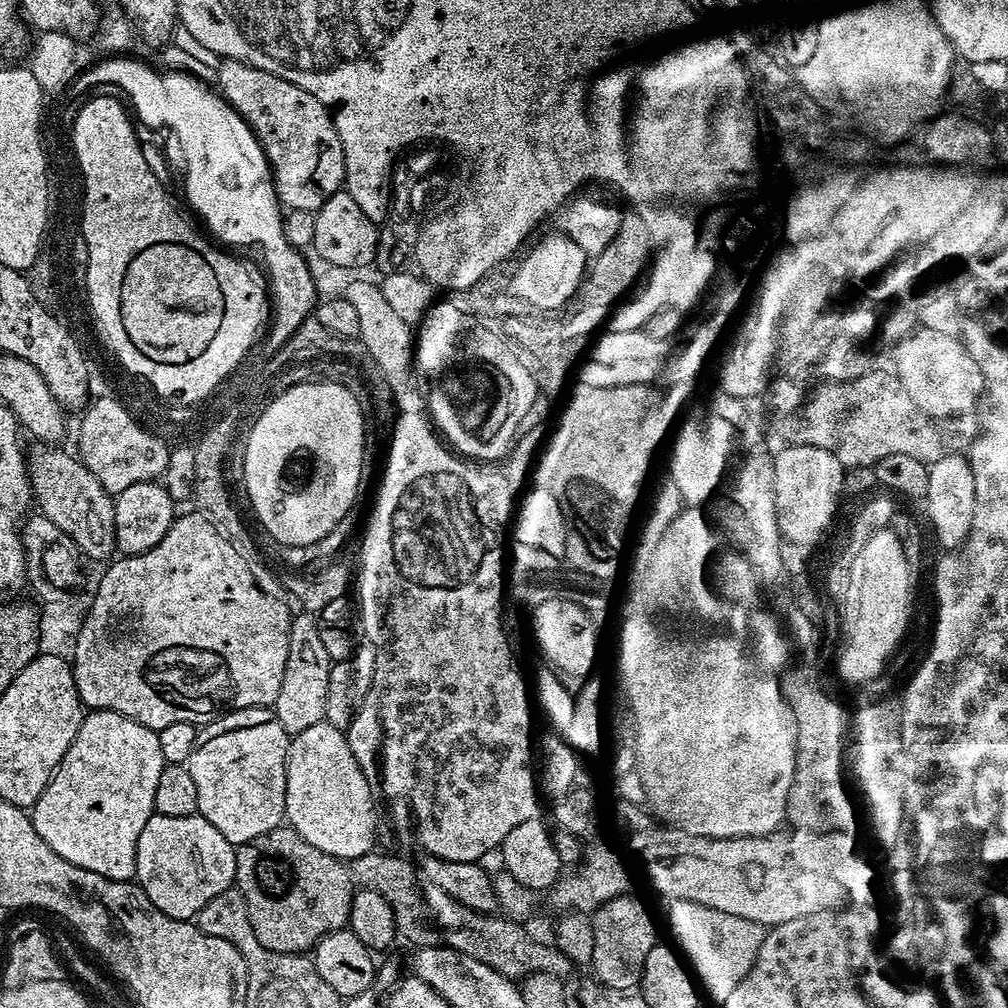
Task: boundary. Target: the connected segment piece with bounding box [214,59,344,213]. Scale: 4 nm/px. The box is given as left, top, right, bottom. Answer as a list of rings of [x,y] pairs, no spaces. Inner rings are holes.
[[[221,59],[217,64],[220,65],[214,68],[215,87],[228,105],[248,123],[248,129],[256,135],[256,140],[268,159],[272,182],[276,185],[277,201],[288,210],[297,208],[315,213],[329,196],[341,191],[344,182],[344,155],[331,111],[322,102],[318,102],[314,94],[306,94],[302,86],[294,86],[294,82],[278,78],[278,74],[244,64],[241,60]]]

